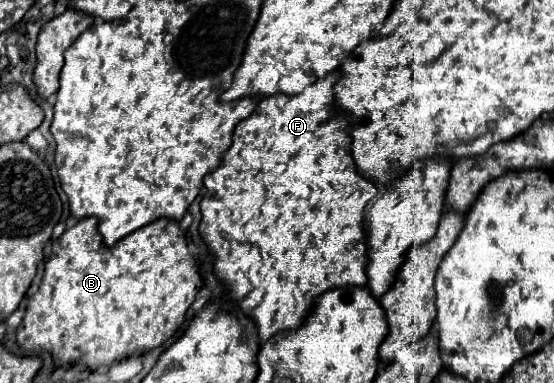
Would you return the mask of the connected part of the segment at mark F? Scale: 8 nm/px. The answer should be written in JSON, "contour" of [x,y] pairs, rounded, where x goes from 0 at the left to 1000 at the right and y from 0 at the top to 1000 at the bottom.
{"contour":[[[603,183],[596,193],[588,193],[585,204],[570,209],[567,219],[560,219],[549,240],[520,251],[520,245],[491,245],[480,251],[466,282],[440,313],[433,313],[422,334],[422,366],[419,381],[404,397],[404,413],[397,423],[397,433],[372,454],[368,465],[368,486],[372,486],[372,507],[361,527],[365,543],[365,585],[361,585],[361,611],[368,621],[368,632],[375,637],[375,648],[383,653],[383,663],[390,668],[390,689],[386,689],[386,710],[390,721],[408,742],[415,778],[422,778],[422,794],[448,820],[469,872],[469,898],[484,883],[491,883],[502,862],[513,856],[534,856],[538,846],[545,846],[549,825],[556,825],[563,794],[570,789],[570,778],[599,752],[614,752],[614,747],[657,747],[661,742],[661,689],[664,689],[664,637],[661,637],[661,585],[657,585],[657,538],[682,507],[679,480],[653,460],[643,444],[643,423],[635,413],[635,366],[632,366],[632,313],[621,298],[621,287],[606,282],[603,287],[603,235],[599,225],[614,209],[614,188]]]}

